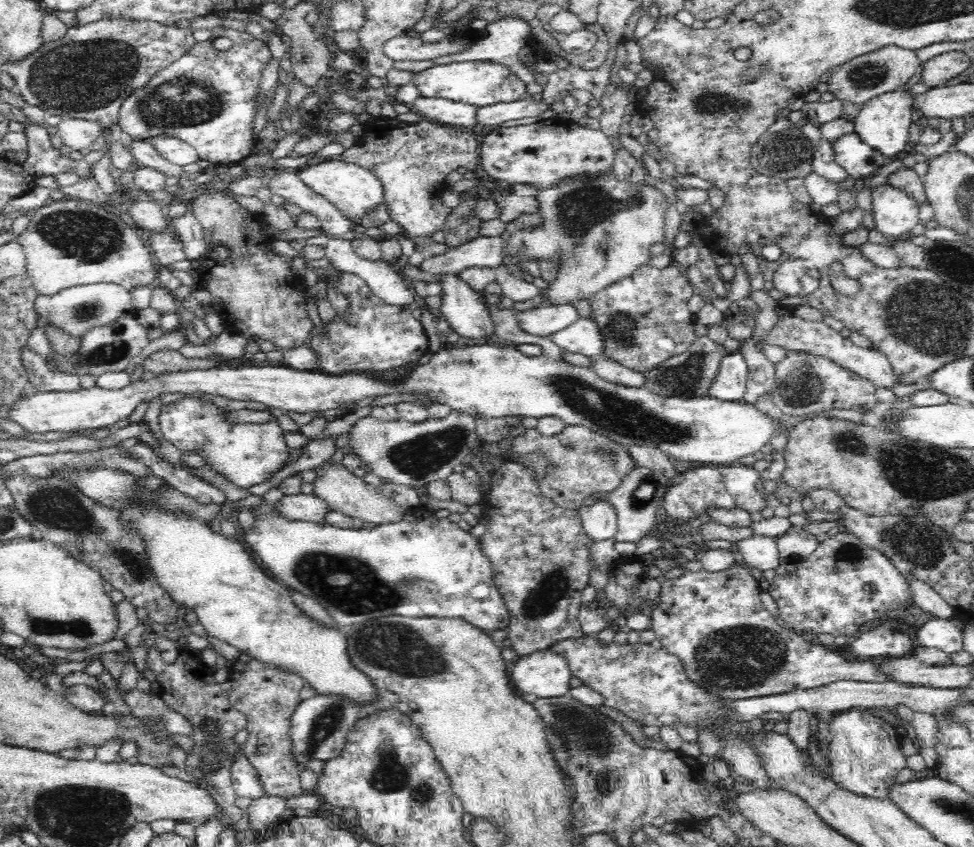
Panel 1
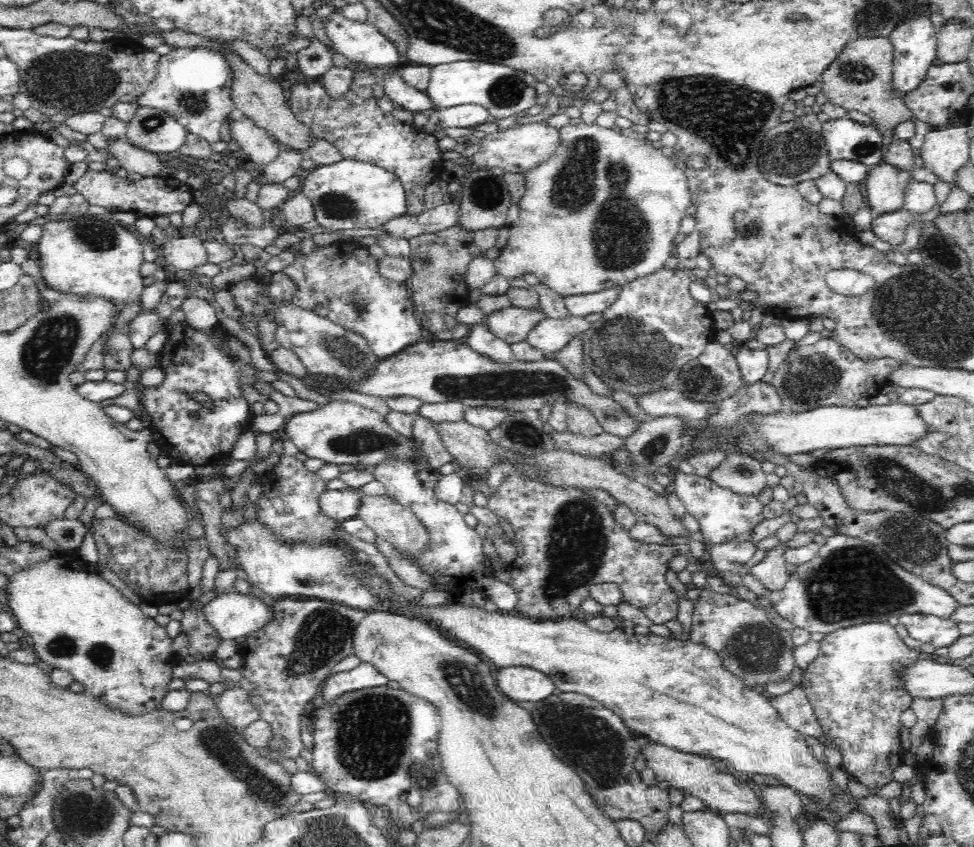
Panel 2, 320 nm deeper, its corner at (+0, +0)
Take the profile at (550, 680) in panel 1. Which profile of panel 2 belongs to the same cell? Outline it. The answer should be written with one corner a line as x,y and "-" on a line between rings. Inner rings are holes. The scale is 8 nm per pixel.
529,667
495,669
498,690
506,697
520,702
538,702
554,694
556,686
546,674

